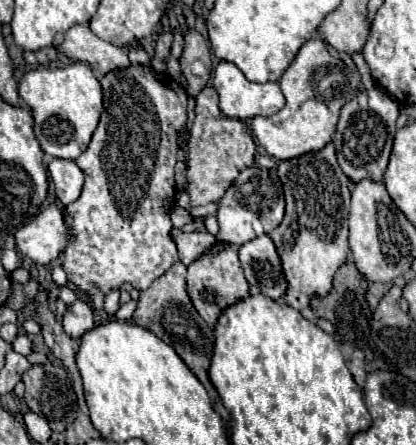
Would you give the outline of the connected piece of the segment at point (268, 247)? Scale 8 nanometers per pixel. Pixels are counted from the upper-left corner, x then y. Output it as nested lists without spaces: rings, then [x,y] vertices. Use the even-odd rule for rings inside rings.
[[[258,236],[238,250],[246,280],[256,286],[264,296],[278,300],[286,292],[286,278],[282,274],[280,258],[270,236]]]

